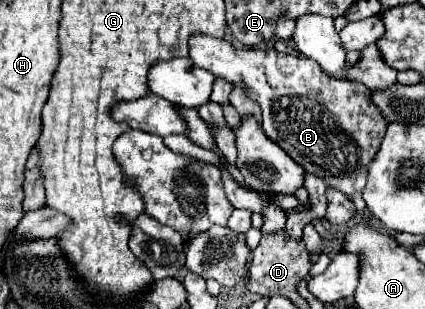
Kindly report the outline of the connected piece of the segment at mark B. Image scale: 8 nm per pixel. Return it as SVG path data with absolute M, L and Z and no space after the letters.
M194 35L190 43L190 59L194 65L210 71L214 77L222 77L232 85L242 83L244 93L254 99L262 109L262 129L264 133L282 147L298 165L302 165L308 173L322 177L324 183L332 189L342 191L344 195L362 193L368 179L368 165L376 157L376 151L386 133L386 119L382 111L372 103L372 91L362 83L336 79L326 75L316 61L306 57L292 57L288 53L280 53L272 49L236 49L232 43L224 39Z

